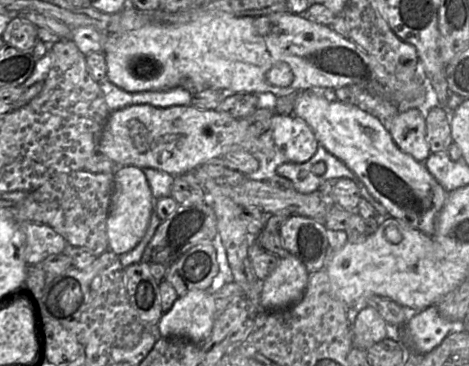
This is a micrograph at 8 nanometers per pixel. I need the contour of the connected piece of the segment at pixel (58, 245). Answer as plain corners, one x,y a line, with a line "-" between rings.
29,221
19,225
26,236
25,261
28,265
40,264
48,256
67,250
67,241
53,228

